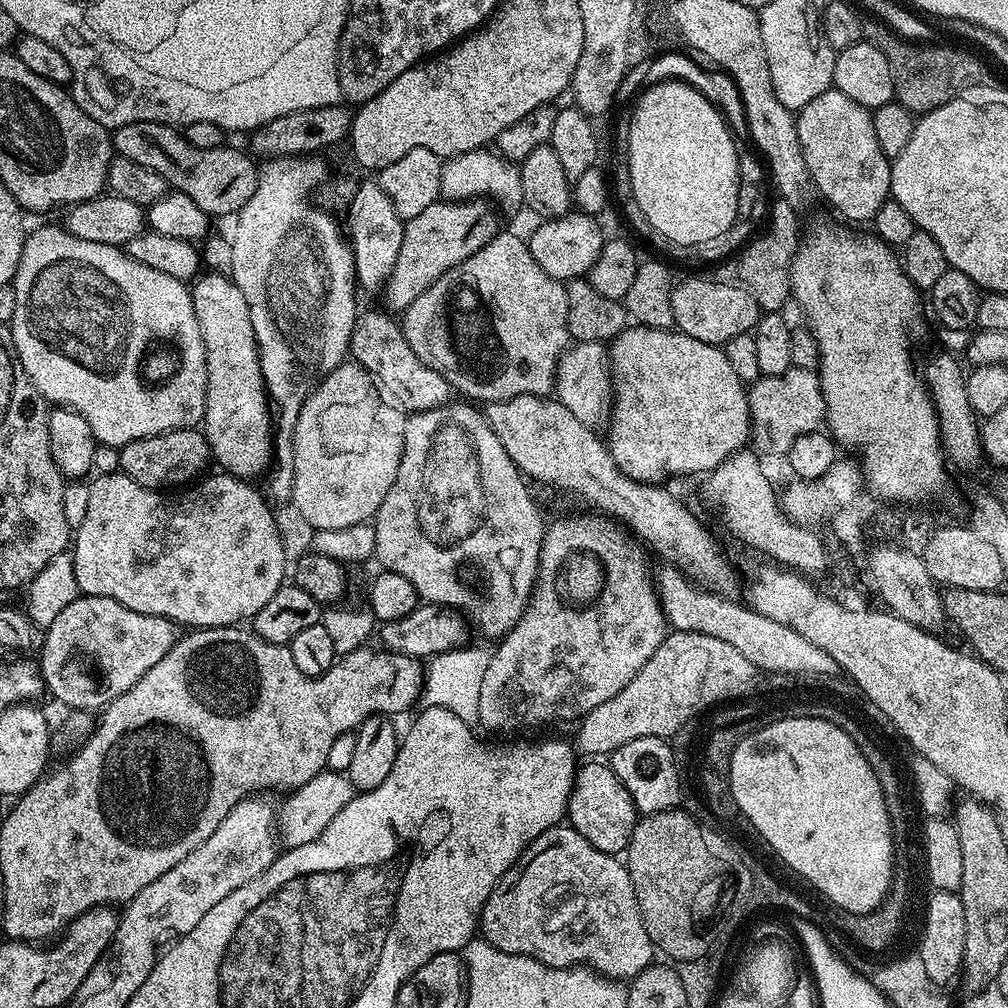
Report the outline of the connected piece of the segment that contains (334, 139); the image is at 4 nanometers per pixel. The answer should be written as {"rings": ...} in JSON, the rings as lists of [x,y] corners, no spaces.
{"rings":[[[335,104],[315,108],[314,110],[294,110],[294,114],[282,114],[282,118],[274,118],[274,122],[266,122],[261,128],[251,133],[253,157],[265,161],[281,158],[308,158],[311,152],[320,152],[323,148],[332,148],[349,139],[352,131],[353,113],[347,107]]]}

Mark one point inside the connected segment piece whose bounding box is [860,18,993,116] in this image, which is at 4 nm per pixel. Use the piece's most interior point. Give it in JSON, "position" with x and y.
{"position":[924,76]}

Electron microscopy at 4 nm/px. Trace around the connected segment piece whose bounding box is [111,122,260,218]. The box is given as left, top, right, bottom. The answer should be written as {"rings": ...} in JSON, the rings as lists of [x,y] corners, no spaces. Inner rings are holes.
{"rings":[[[130,122],[111,133],[115,155],[130,158],[154,174],[162,174],[166,182],[175,191],[186,194],[196,205],[206,210],[209,218],[216,216],[235,217],[254,198],[258,186],[258,164],[247,151],[239,152],[236,148],[225,146],[214,150],[202,150],[190,146],[179,127],[158,122]]]}

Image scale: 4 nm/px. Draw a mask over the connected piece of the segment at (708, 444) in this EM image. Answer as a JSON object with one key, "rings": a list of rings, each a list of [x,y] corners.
{"rings":[[[629,326],[610,341],[607,349],[608,358],[611,365],[611,375],[614,377],[614,409],[610,427],[612,430],[606,435],[607,443],[614,462],[631,480],[641,482],[654,482],[661,479],[661,474],[684,474],[690,475],[691,472],[707,474],[719,466],[726,458],[733,456],[735,452],[741,451],[749,443],[752,435],[752,419],[748,409],[748,393],[746,384],[739,380],[738,375],[734,374],[734,369],[730,366],[727,354],[723,347],[706,342],[698,342],[690,338],[684,332],[673,330],[672,328],[641,328],[639,326]]]}

